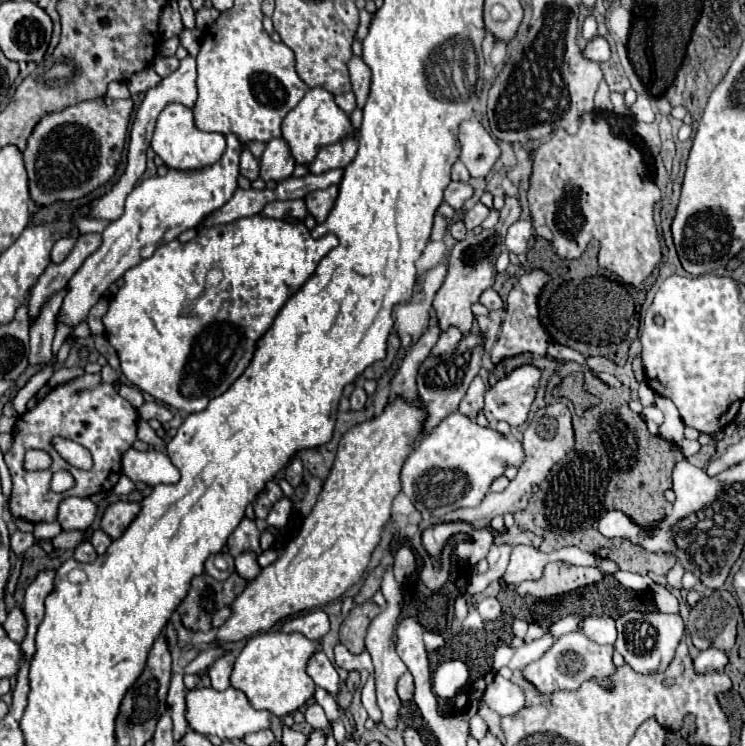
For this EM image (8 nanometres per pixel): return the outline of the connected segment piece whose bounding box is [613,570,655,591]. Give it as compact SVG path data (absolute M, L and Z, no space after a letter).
M617 572L613 574L613 578L623 584L624 587L638 591L638 590L647 590L647 588L653 588L655 582L649 578L649 576L637 576L637 574L629 574L629 572Z

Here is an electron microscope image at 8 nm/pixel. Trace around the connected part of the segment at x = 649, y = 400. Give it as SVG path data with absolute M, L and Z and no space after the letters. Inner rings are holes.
M644 380L640 383L638 390L639 401L643 407L655 405L655 401L653 400L653 390L648 385L649 383Z

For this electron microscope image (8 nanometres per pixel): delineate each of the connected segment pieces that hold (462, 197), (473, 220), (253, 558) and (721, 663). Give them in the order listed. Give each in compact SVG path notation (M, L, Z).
M451 182L447 188L445 188L445 202L453 208L453 210L461 210L465 200L473 196L473 188L469 184L463 184L463 182Z
M479 202L479 204L475 204L469 212L465 212L465 216L463 216L463 222L465 222L465 226L467 226L467 230L473 230L473 228L477 228L485 218L487 218L487 214L489 214L489 210Z
M245 552L243 556L237 556L237 558L235 558L235 570L237 570L237 574L239 574L241 578L253 580L253 578L261 572L261 568L259 568L259 564L257 564L257 554Z
M707 648L707 650L701 650L699 656L695 658L695 670L697 672L717 672L717 670L723 670L727 666L727 656L717 650L717 648Z

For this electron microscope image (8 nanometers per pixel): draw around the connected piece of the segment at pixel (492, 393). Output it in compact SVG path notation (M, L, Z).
M523 364L501 378L485 392L485 418L493 422L507 422L509 426L521 426L527 420L529 408L535 400L543 368Z

